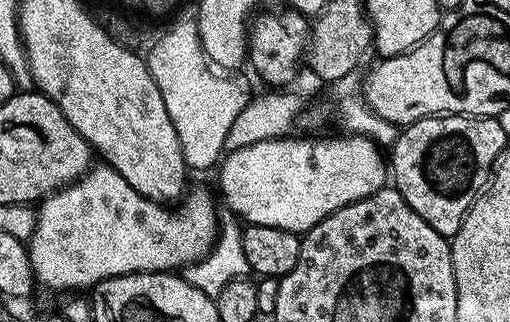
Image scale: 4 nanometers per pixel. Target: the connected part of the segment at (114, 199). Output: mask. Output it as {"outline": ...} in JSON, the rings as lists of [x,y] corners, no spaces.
{"outline":[[[105,165],[91,166],[75,183],[47,195],[37,204],[34,232],[28,240],[30,267],[35,280],[50,291],[78,293],[81,287],[93,289],[100,281],[117,275],[135,275],[138,271],[174,273],[200,262],[214,248],[219,233],[220,211],[214,208],[214,199],[204,188],[193,187],[171,209],[136,193],[136,189],[132,189],[132,185],[128,185],[116,169]]]}

